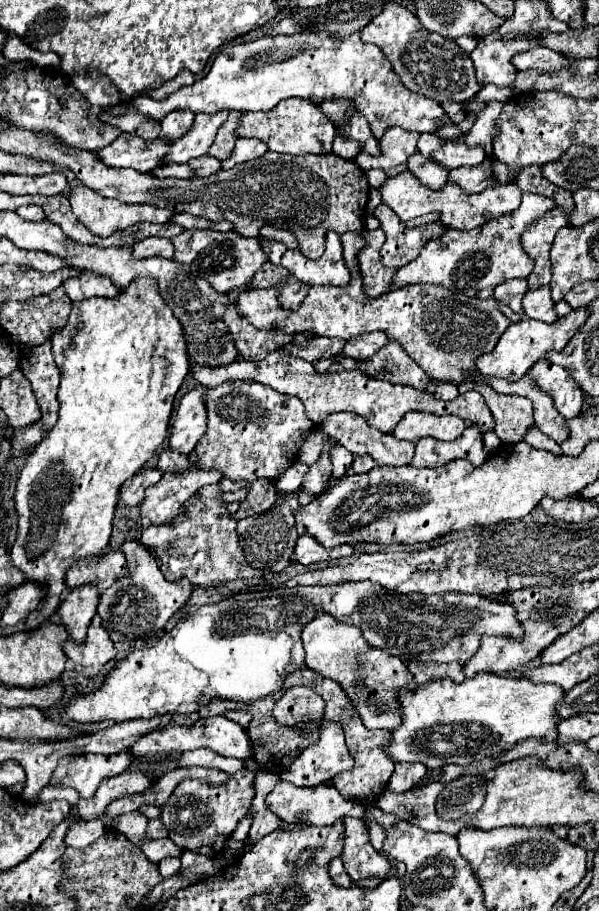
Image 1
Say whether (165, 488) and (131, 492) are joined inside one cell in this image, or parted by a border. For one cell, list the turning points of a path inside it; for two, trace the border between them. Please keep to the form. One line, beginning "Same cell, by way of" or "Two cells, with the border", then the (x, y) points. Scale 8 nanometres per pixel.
Two cells, with the border (139, 506), (144, 502), (146, 489), (158, 483), (158, 481), (160, 481), (160, 479), (162, 478), (163, 472)

